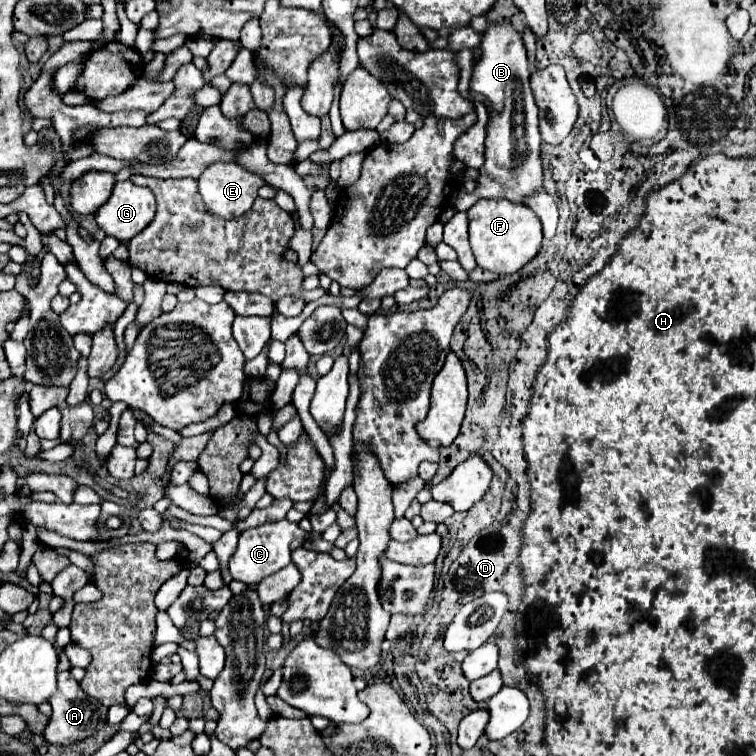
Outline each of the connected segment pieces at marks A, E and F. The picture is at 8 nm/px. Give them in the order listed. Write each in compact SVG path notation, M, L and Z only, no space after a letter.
M70 671L58 673L58 691L48 699L48 703L52 705L52 719L44 731L44 737L46 737L46 741L50 741L54 745L68 745L78 739L90 737L100 727L106 725L106 711L108 709L104 705L100 705L96 699L88 697L80 689L78 681L70 675Z
M212 163L200 177L198 177L198 191L202 195L204 207L210 215L216 215L220 219L238 219L246 211L250 211L254 199L258 197L258 189L266 185L260 175L254 175L246 169L242 169L236 163Z
M480 199L466 213L470 223L468 233L470 233L472 253L476 257L478 267L486 271L498 275L510 275L522 269L530 259L534 259L542 247L542 223L530 207L516 205L506 199L498 201Z

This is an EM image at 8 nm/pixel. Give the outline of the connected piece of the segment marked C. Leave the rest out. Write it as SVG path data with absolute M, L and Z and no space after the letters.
M286 519L246 529L244 533L240 533L238 549L230 559L228 569L230 569L232 579L242 581L246 585L258 585L268 575L274 575L276 571L290 565L290 543L294 539L306 539L306 537L308 537L308 533L304 529L300 529L298 523L290 523Z

